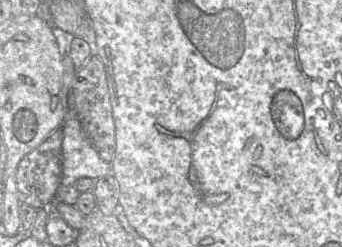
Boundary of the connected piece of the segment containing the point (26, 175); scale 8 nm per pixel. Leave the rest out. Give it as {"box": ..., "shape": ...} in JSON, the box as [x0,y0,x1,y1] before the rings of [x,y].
{"box":[16,127,62,209],"shape":[[[62,127],[49,133],[41,144],[29,152],[19,162],[16,172],[16,183],[20,202],[31,205],[35,209],[49,208],[56,200],[62,179]]]}

